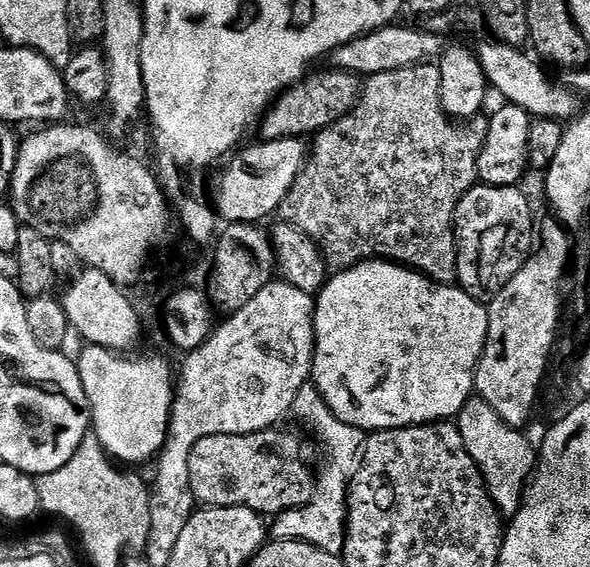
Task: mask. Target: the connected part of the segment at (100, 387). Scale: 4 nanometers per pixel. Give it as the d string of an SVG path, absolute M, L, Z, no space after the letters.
M87 345L83 353L78 357L77 364L79 366L79 374L81 375L81 383L85 387L85 395L91 404L91 423L93 431L97 435L97 439L103 444L103 449L108 457L114 459L116 462L122 463L127 467L139 467L142 461L158 458L163 449L163 444L166 442L167 425L170 423L172 398L175 395L176 382L173 380L173 371L171 375L171 365L167 361L162 361L159 357L135 357L130 361L130 356L120 355L118 352L103 349L99 345Z

